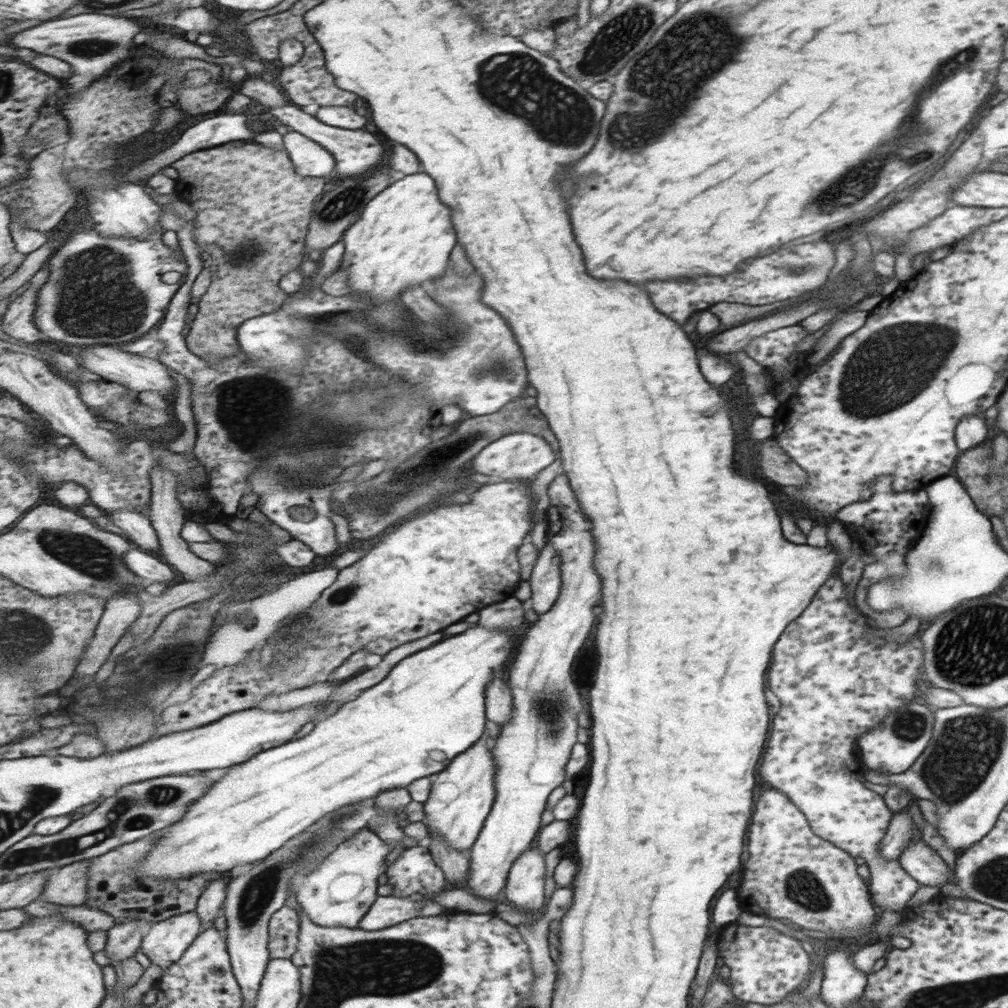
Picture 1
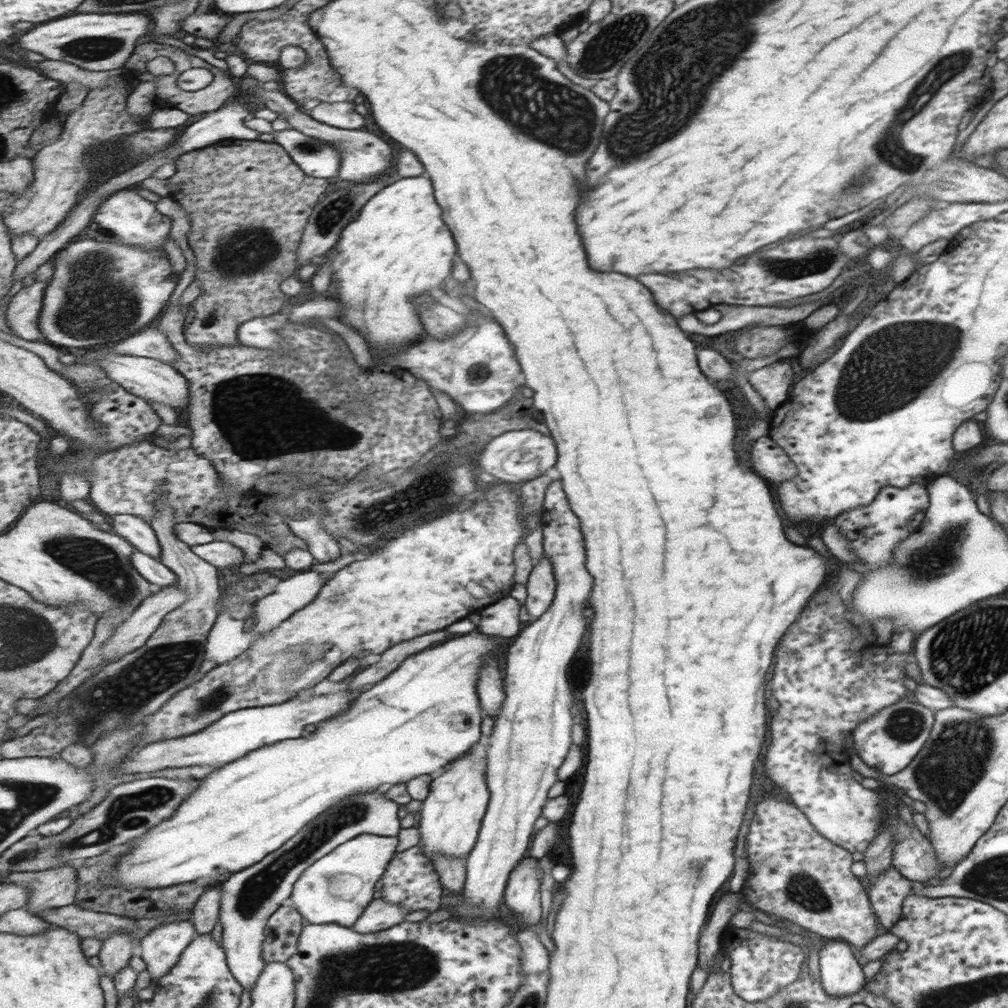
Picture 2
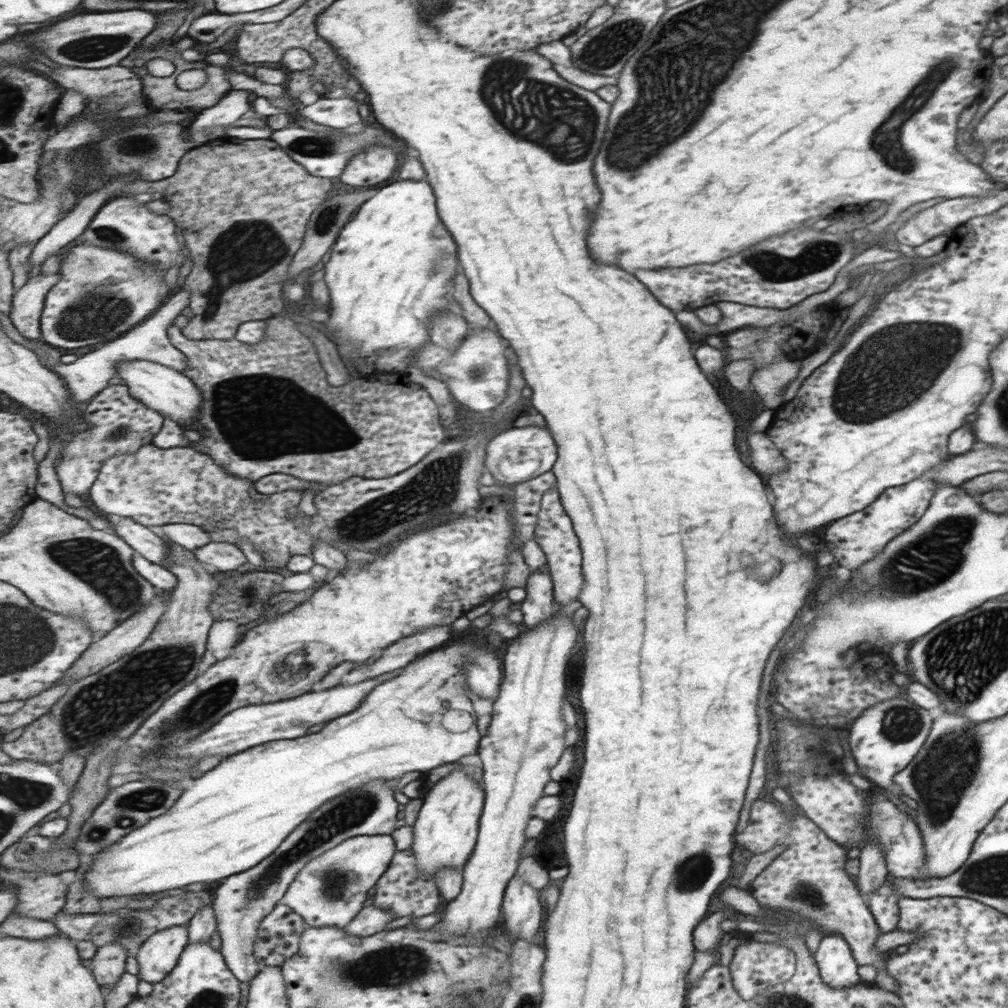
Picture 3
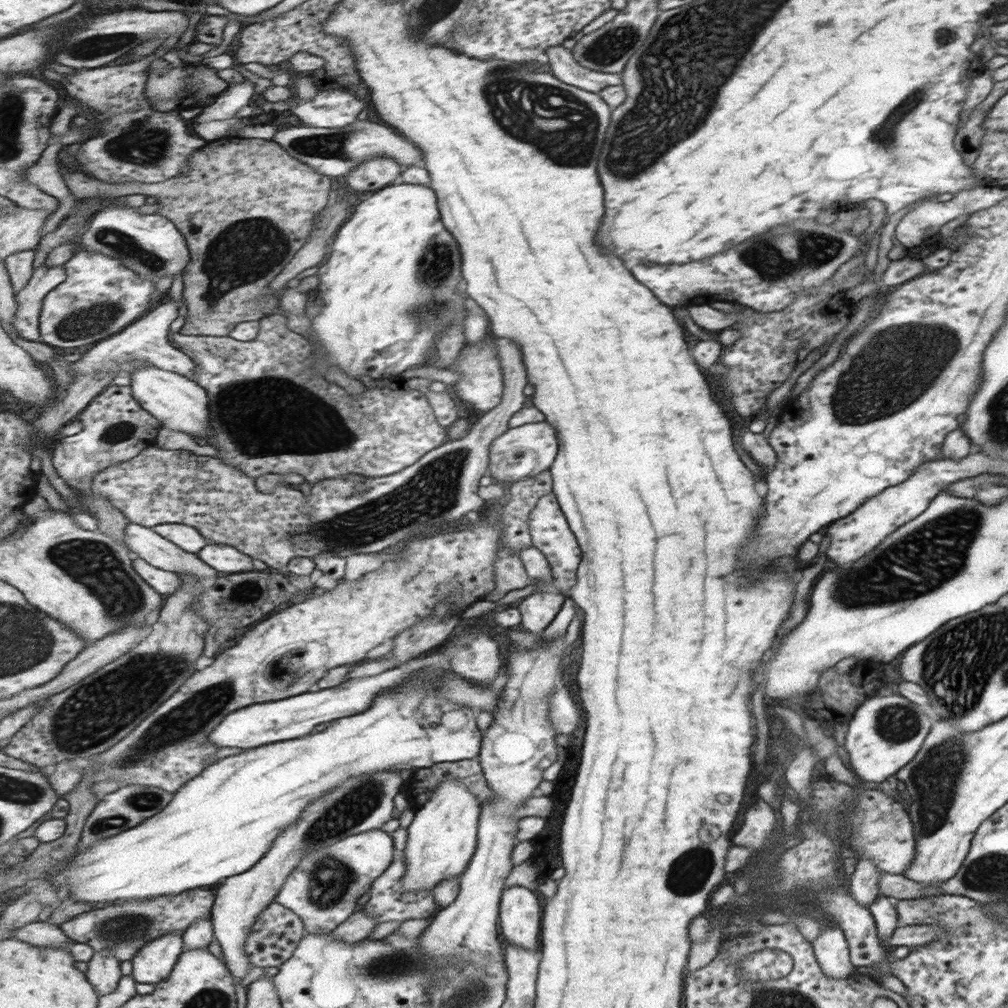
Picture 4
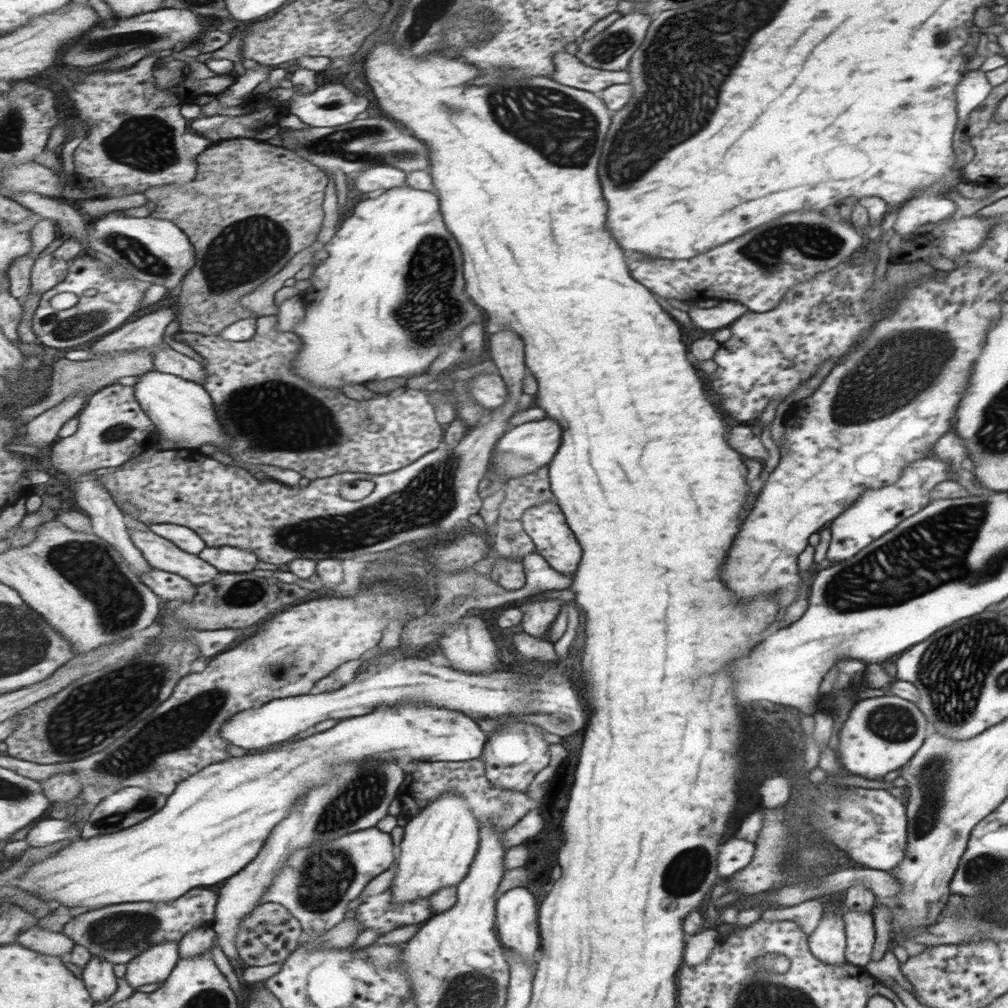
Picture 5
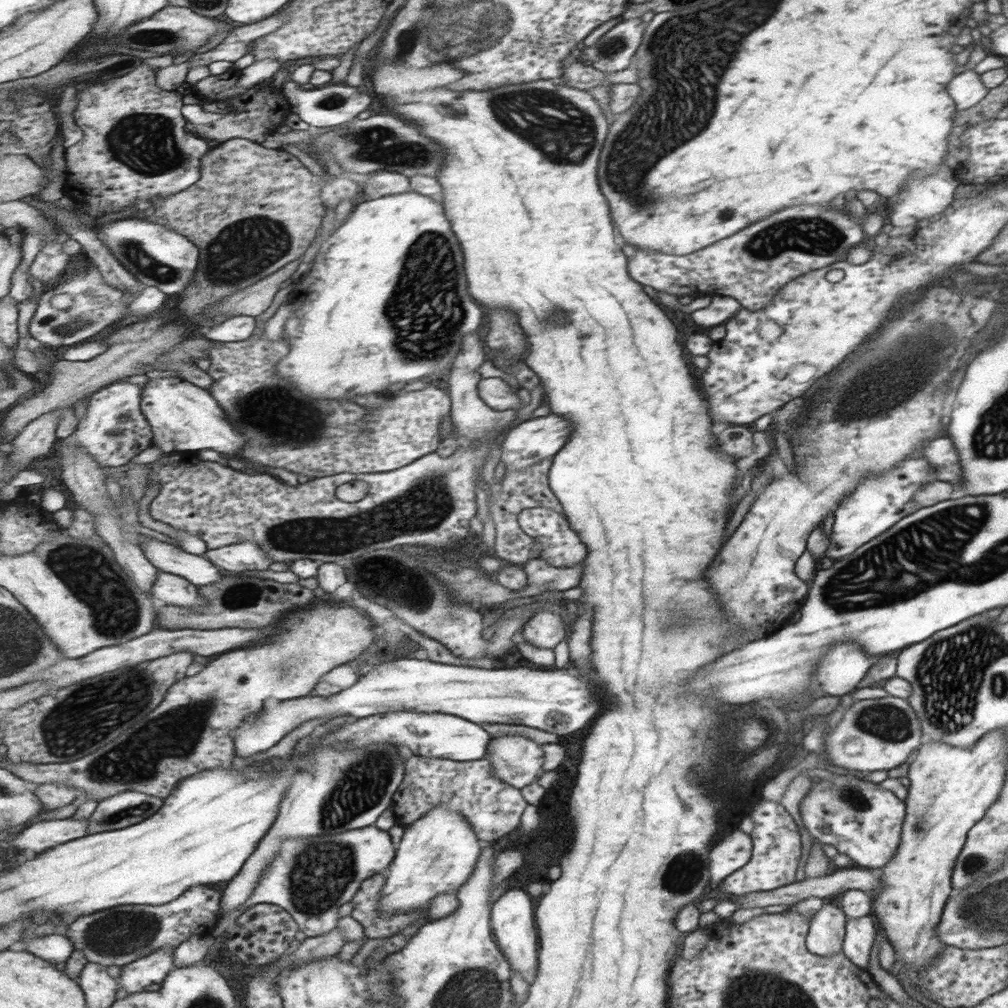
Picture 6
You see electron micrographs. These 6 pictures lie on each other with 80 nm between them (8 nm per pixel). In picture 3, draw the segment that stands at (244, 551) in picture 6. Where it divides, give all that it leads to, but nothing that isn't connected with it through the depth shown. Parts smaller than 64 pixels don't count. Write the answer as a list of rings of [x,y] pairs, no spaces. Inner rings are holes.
[[[211,542],[207,546],[195,549],[194,553],[201,562],[213,565],[219,571],[229,572],[247,564],[245,554],[229,542]]]

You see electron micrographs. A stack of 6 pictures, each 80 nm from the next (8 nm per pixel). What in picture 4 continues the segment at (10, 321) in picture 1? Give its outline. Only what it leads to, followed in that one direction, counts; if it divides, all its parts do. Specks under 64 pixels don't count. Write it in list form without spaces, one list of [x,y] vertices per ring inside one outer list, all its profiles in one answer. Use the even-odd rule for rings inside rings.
[[[41,265],[36,269],[31,280],[21,292],[17,292],[18,311],[14,318],[14,328],[19,336],[27,340],[40,340],[40,316],[45,297],[65,282],[65,267],[47,267]]]

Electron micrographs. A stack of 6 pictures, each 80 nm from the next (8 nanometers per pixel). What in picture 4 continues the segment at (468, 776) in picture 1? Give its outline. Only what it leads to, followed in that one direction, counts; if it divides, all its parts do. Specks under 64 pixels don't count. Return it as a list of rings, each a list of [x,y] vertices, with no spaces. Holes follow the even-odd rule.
[[[453,779],[442,782],[430,800],[415,811],[414,819],[407,828],[407,843],[403,851],[408,864],[403,879],[405,898],[412,897],[412,894],[419,890],[433,890],[447,879],[461,877],[478,849],[478,828],[482,807],[480,798],[461,779]]]

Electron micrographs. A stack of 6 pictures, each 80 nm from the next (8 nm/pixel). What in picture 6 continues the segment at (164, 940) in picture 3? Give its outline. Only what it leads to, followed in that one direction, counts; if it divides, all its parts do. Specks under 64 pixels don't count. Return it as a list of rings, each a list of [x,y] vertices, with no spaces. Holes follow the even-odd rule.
[[[163,948],[125,965],[118,977],[119,984],[130,994],[140,993],[151,984],[161,985],[175,966],[174,950]]]

